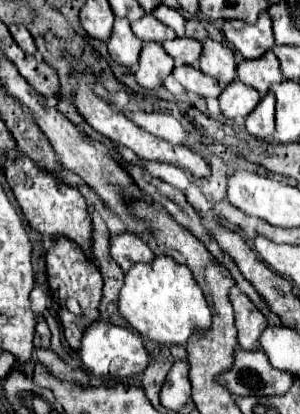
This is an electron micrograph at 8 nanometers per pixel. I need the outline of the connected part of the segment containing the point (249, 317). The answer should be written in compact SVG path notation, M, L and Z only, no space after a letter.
M233 285L233 289L229 291L229 301L231 301L233 311L235 311L239 347L247 349L247 351L257 349L259 347L259 335L267 327L265 315L249 301L249 297L245 297L245 293L241 293L237 289L237 285Z

